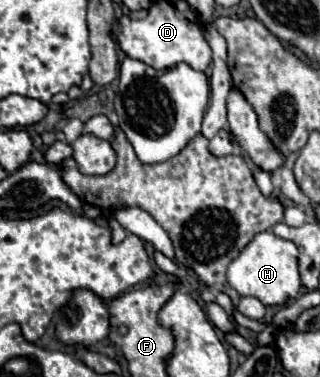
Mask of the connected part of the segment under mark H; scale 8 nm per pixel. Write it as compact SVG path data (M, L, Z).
M270 231L258 233L228 267L228 283L240 293L260 299L264 305L284 305L300 291L298 249L292 241L280 239Z

